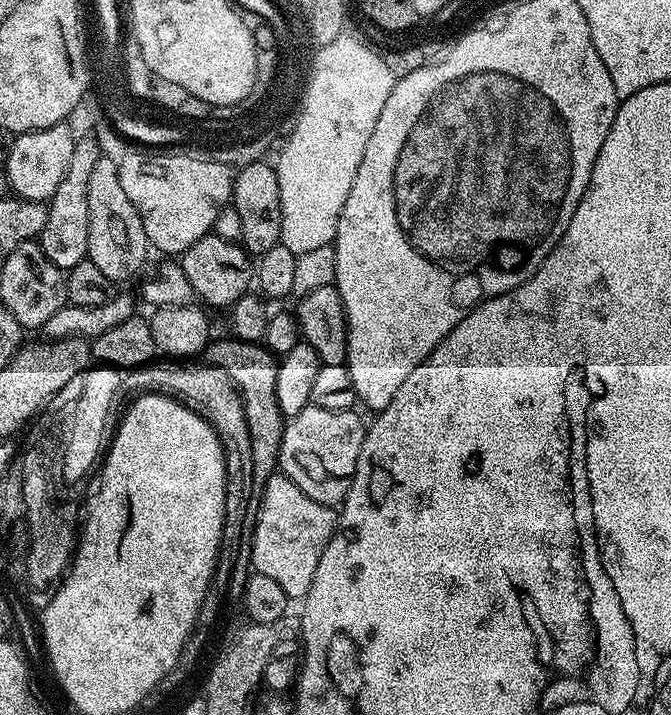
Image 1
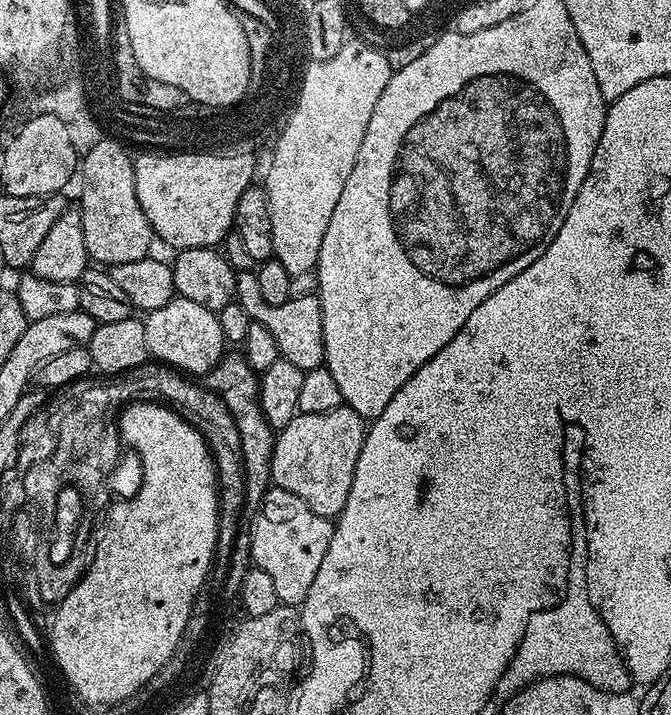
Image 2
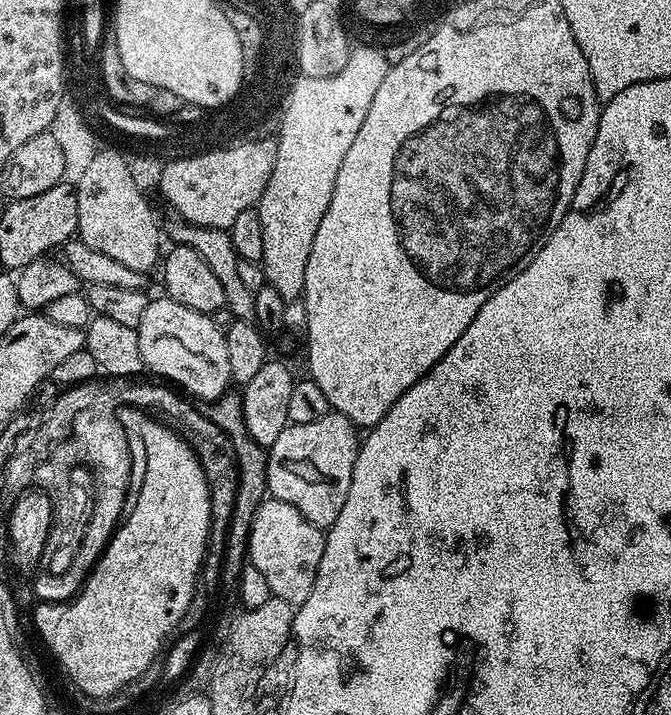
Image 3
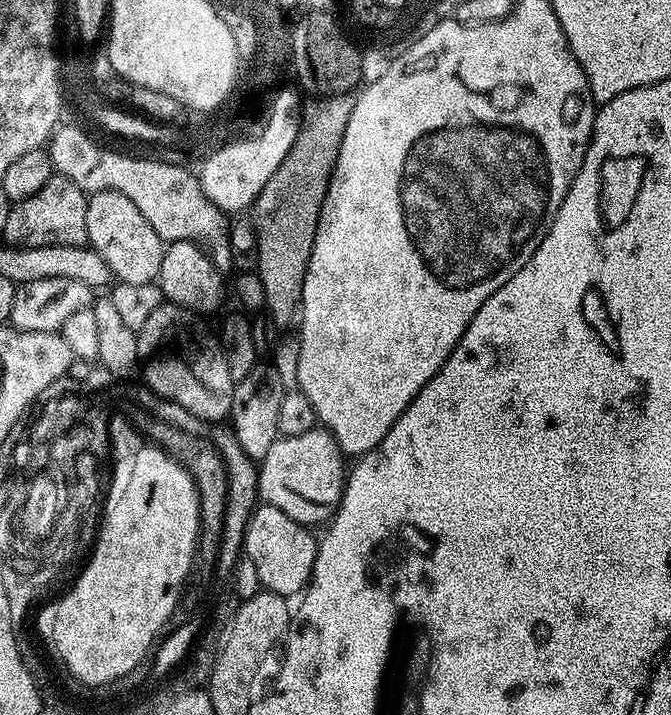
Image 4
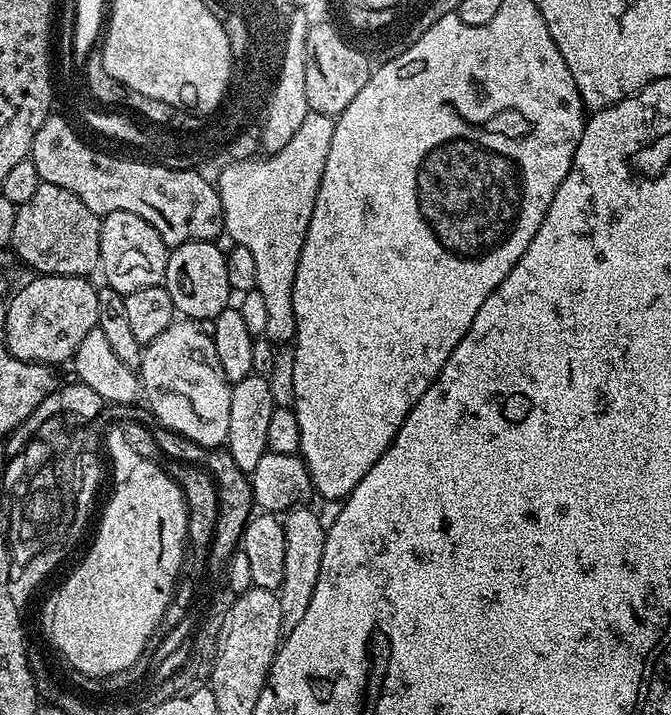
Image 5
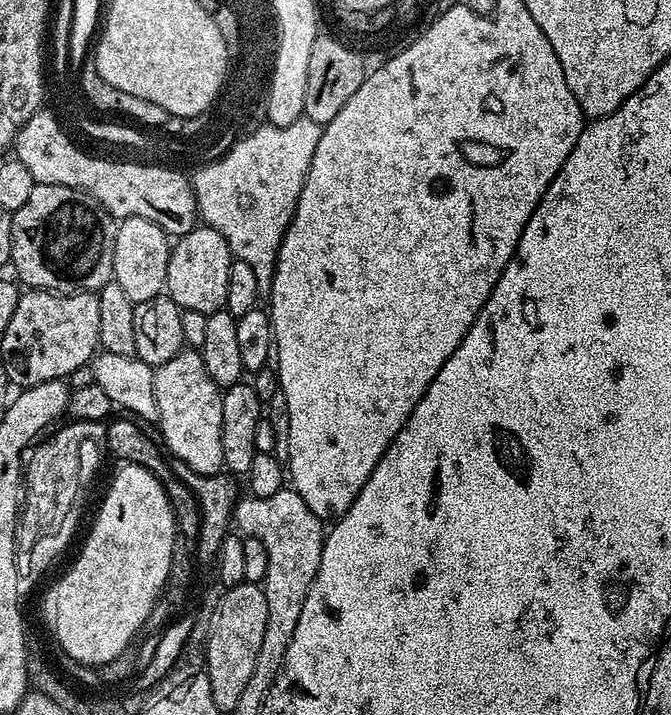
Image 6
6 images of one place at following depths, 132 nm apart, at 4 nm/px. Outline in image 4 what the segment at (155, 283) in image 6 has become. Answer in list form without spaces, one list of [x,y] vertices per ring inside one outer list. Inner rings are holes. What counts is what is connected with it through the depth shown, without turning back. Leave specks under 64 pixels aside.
[[[102,190],[88,196],[86,234],[88,244],[98,254],[102,254],[102,262],[106,262],[119,283],[150,284],[159,277],[165,241],[158,238],[154,226],[150,226],[146,218],[142,218],[142,210],[138,210],[138,206],[134,206],[134,202],[130,202],[130,198],[126,198],[124,194],[118,194],[114,190]]]

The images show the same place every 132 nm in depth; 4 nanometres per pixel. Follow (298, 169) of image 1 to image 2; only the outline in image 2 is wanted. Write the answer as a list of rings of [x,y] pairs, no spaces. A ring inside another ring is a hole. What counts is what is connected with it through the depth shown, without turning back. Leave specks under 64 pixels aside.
[[[340,47],[333,51],[328,60],[312,60],[316,68],[308,72],[308,84],[304,84],[304,100],[300,100],[300,112],[287,125],[284,138],[280,143],[280,152],[271,155],[272,165],[268,168],[268,177],[262,181],[262,187],[268,193],[270,206],[270,235],[274,238],[274,259],[282,262],[291,276],[306,274],[315,269],[318,254],[322,250],[322,238],[326,238],[326,226],[338,206],[342,186],[354,170],[366,126],[370,126],[370,114],[374,114],[374,92],[366,90],[362,84],[356,86],[356,60],[354,52],[344,52]]]

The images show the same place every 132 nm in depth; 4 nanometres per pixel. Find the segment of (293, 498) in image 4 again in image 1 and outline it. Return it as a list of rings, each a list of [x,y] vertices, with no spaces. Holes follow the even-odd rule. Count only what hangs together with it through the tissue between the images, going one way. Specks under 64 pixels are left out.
[[[309,406],[285,423],[279,471],[289,476],[302,494],[310,494],[314,502],[340,506],[348,496],[366,431],[365,421],[360,421],[358,413],[356,410],[343,412]]]

